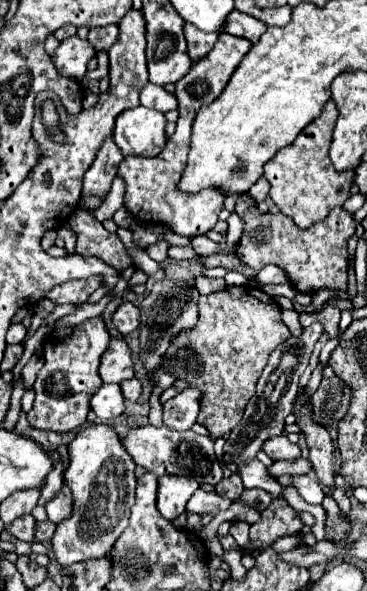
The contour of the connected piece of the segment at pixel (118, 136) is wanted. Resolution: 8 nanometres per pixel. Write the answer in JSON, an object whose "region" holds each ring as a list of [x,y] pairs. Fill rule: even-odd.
{"region":[[[137,106],[121,112],[115,122],[113,140],[125,156],[157,156],[165,142],[165,116],[149,108]]]}

